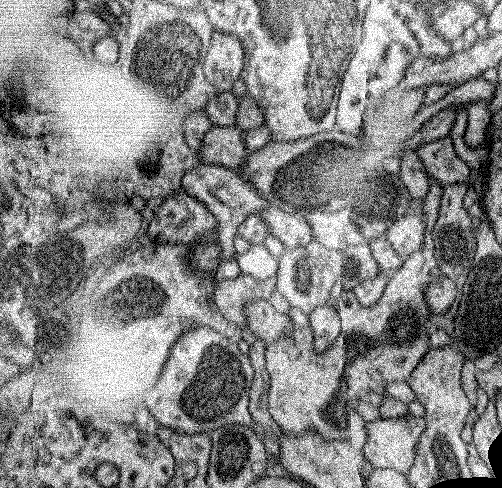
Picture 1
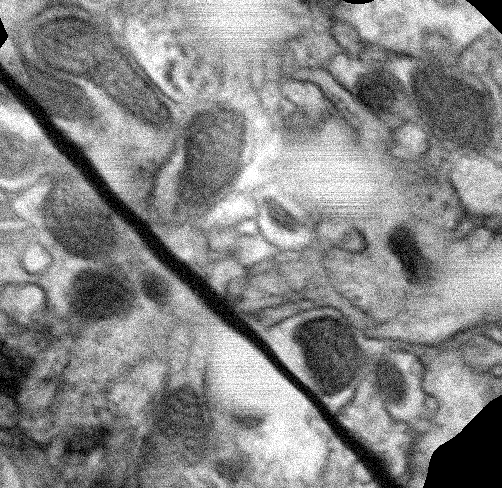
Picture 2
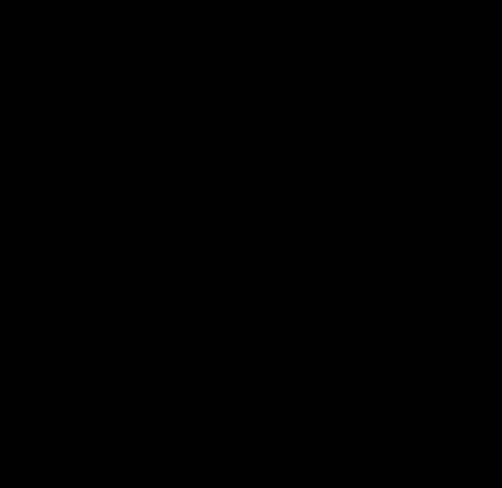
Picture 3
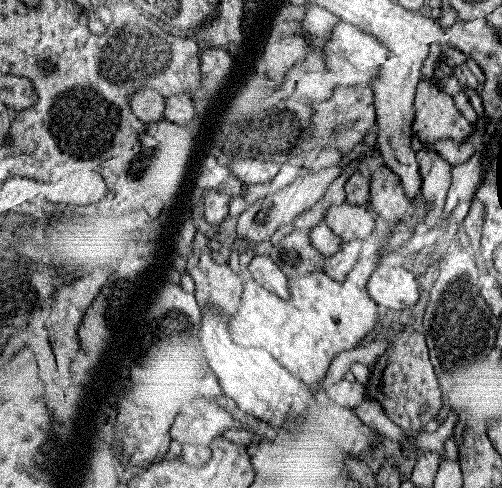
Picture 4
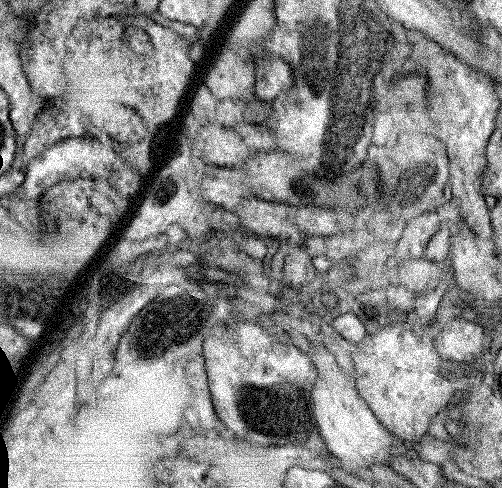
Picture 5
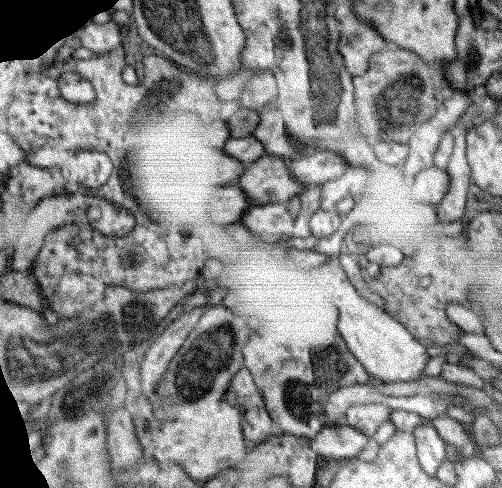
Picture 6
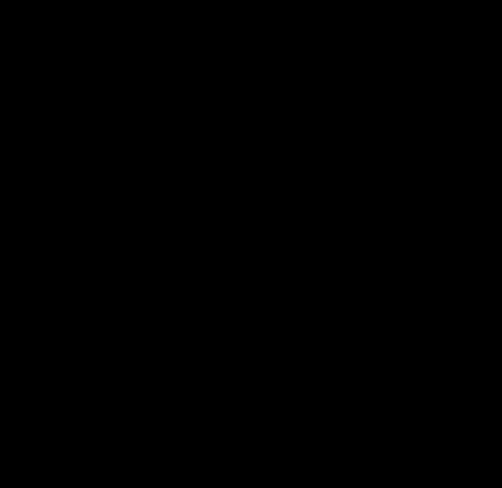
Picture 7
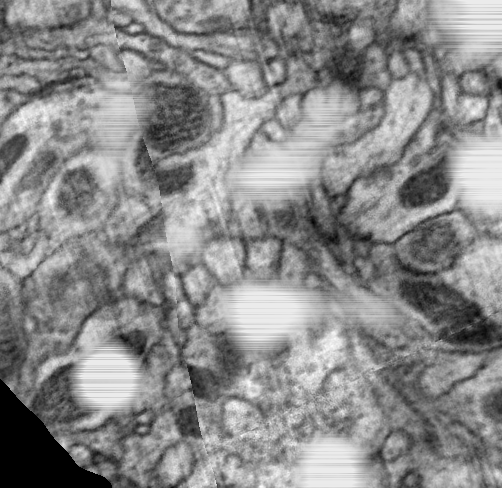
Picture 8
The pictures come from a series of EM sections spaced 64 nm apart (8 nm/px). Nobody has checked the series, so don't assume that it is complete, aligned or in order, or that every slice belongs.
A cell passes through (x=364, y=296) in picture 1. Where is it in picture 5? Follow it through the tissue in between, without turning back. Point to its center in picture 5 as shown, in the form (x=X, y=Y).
(x=427, y=305)

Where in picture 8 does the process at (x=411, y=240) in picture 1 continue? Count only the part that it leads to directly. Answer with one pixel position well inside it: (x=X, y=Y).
(x=248, y=78)

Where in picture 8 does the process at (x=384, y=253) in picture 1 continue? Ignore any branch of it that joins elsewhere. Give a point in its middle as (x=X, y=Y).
(x=276, y=72)

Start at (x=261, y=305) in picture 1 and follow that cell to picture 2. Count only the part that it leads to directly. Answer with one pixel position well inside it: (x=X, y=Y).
(x=284, y=279)

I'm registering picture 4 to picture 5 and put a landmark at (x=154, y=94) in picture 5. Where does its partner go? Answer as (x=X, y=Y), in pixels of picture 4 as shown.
(x=52, y=64)

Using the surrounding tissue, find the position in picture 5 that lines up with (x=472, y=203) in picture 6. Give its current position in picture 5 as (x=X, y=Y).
(x=445, y=305)

